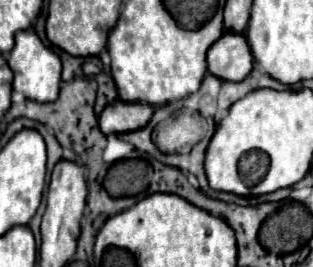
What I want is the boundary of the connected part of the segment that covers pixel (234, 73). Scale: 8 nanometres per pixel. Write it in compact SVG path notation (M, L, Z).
M225 32L207 52L209 72L219 80L241 82L253 66L253 54L243 34Z

